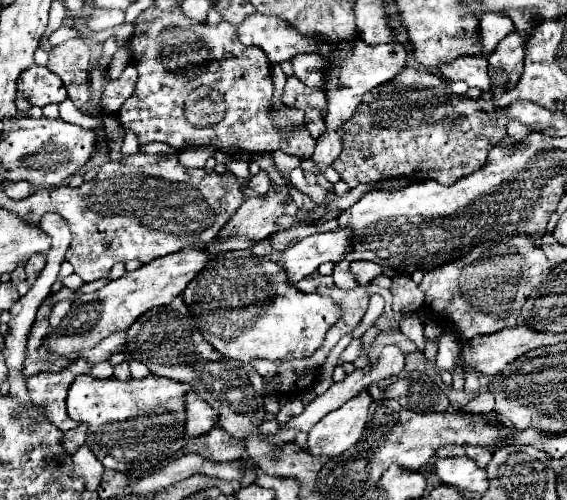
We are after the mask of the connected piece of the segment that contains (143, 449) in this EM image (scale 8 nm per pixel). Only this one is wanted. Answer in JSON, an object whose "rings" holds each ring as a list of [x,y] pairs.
{"rings":[[[78,376],[66,398],[68,416],[76,422],[88,424],[86,446],[94,450],[104,468],[110,470],[140,470],[150,472],[166,458],[182,448],[184,438],[184,394],[190,392],[188,384],[176,380],[148,376],[144,380],[120,382],[118,378],[92,378]]]}

